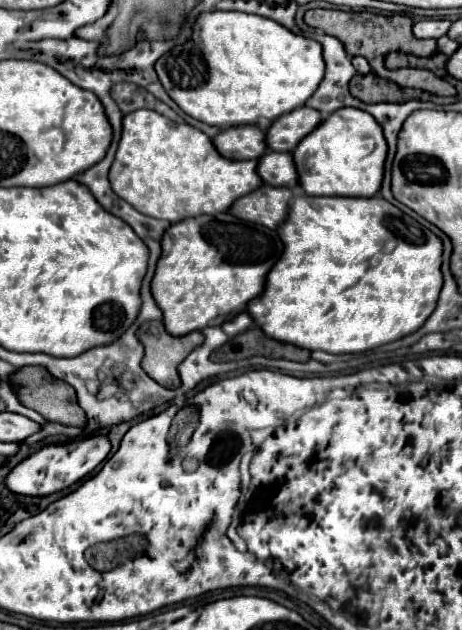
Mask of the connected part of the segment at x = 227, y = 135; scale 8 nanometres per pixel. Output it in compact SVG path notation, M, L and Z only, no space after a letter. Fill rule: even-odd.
M258 126L226 128L214 138L216 150L230 160L260 160L266 152L266 134Z

